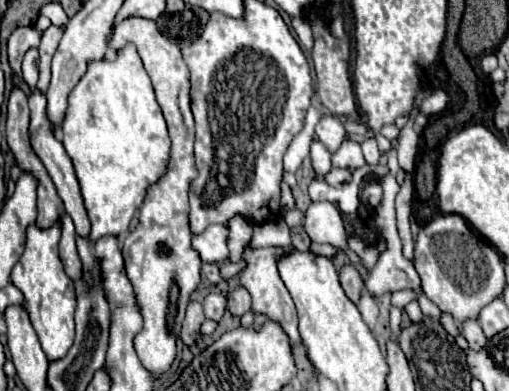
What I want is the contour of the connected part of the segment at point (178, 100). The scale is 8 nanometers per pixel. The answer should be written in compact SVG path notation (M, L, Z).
M125 18L113 28L111 46L115 50L123 48L127 42L137 46L137 52L143 60L143 66L151 78L157 102L167 120L169 136L173 142L171 158L167 164L167 174L149 188L145 202L139 210L139 224L123 242L123 258L127 276L135 288L137 302L143 312L143 330L135 336L135 350L143 366L153 372L165 372L177 352L177 338L181 332L181 322L191 292L199 284L201 258L199 252L191 246L191 228L189 228L189 204L187 192L197 176L195 158L193 158L193 116L189 108L189 72L183 60L180 47L161 34L155 20L147 18Z

